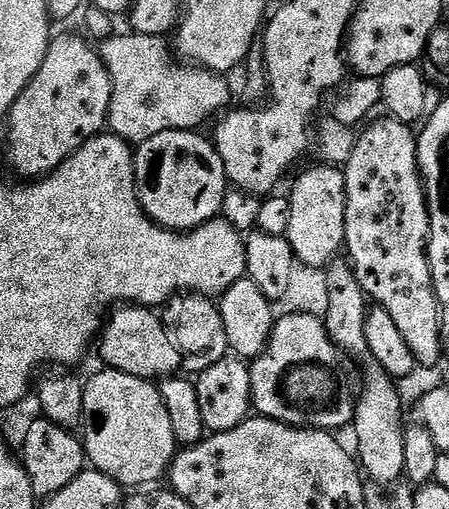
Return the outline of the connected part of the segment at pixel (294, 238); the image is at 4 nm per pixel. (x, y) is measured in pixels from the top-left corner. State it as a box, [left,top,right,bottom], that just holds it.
[286,162,346,269]

